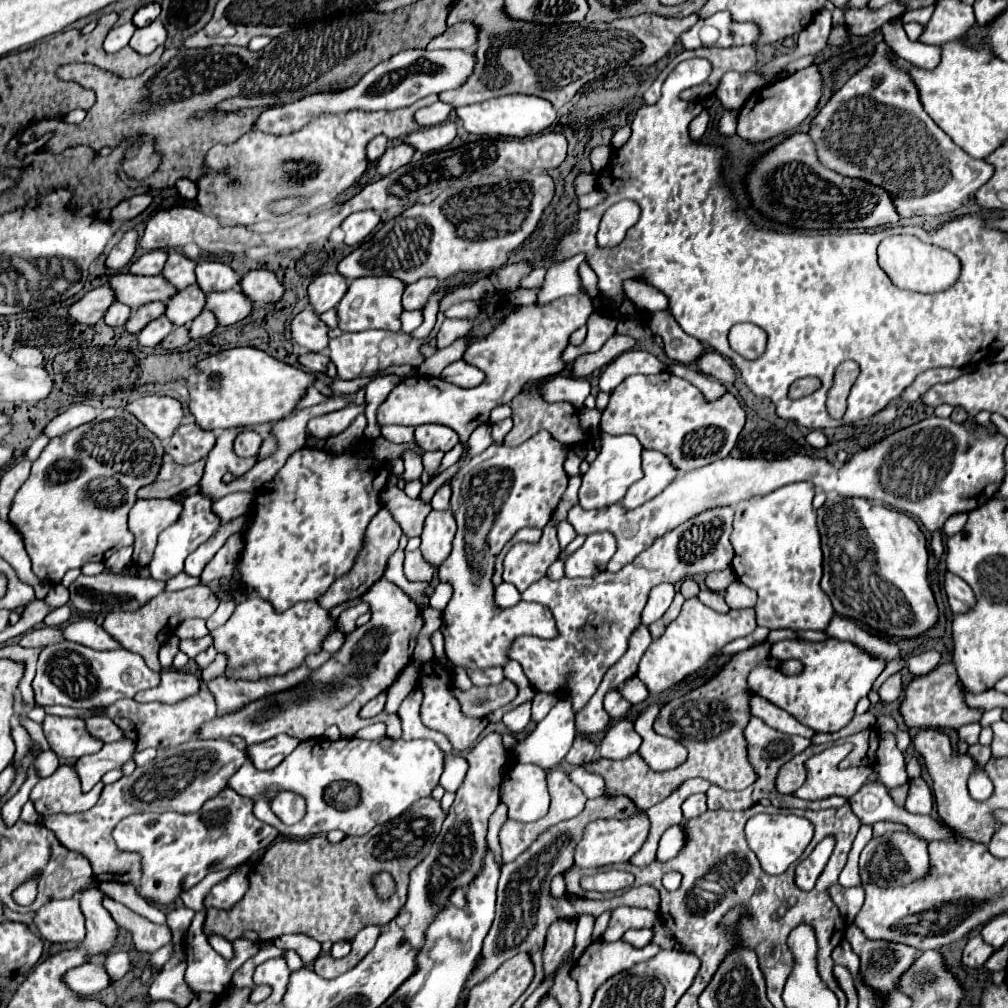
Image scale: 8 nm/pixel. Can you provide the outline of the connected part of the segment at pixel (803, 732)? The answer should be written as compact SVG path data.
M758 694L752 696L750 710L752 710L752 716L762 718L768 726L772 726L780 732L798 734L798 736L804 736L804 738L812 738L816 734L812 728L808 728L808 726L800 724L796 718L792 718L792 714L788 714L786 710L780 710L776 704L768 702L766 698L760 698Z

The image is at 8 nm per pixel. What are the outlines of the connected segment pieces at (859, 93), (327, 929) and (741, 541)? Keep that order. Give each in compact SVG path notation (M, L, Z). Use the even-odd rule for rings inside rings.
M880 42L868 64L828 100L808 134L824 166L844 176L882 184L892 194L900 216L952 212L992 178L992 164L972 158L950 142L924 112L912 76L896 66L890 54L894 50Z
M422 798L396 820L372 828L366 836L346 836L340 844L330 844L326 836L312 836L308 840L278 840L264 852L260 862L254 864L250 872L250 888L244 898L230 910L208 910L204 934L206 938L214 934L222 936L228 942L236 942L240 938L264 942L276 940L284 934L306 934L318 942L338 942L352 940L364 926L386 926L406 904L408 874L426 858L444 818L446 814L442 812L440 802L434 798ZM378 870L388 870L396 880L396 894L388 902L378 902L372 886L368 884L368 876L376 874Z
M794 482L792 486L782 486L772 494L750 498L736 506L734 530L730 536L736 552L732 568L736 578L758 594L758 626L770 630L826 630L832 616L836 614L832 610L830 598L820 588L822 550L812 498L812 482ZM792 546L800 546L798 556L794 556L796 550Z

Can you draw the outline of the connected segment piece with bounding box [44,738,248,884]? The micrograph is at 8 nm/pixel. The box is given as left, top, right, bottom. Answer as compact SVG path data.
M200 740L184 742L176 748L158 750L158 756L142 768L136 768L130 776L122 776L118 782L104 786L100 802L84 814L52 814L44 818L44 826L56 834L64 848L88 858L94 878L98 882L140 882L140 854L122 852L112 840L114 826L134 812L196 812L208 798L214 798L228 786L230 776L248 760L246 748L236 748L228 740Z

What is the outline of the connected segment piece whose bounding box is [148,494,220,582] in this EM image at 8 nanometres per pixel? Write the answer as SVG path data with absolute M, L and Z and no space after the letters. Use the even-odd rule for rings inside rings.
M194 494L188 496L182 502L182 514L178 518L178 522L174 522L170 528L166 528L160 536L158 536L158 546L154 550L154 558L148 564L148 570L152 574L152 578L156 580L170 580L172 576L180 574L184 570L184 560L188 554L192 554L202 542L206 542L220 526L220 518L214 514L212 510L214 500L210 496L204 494Z

